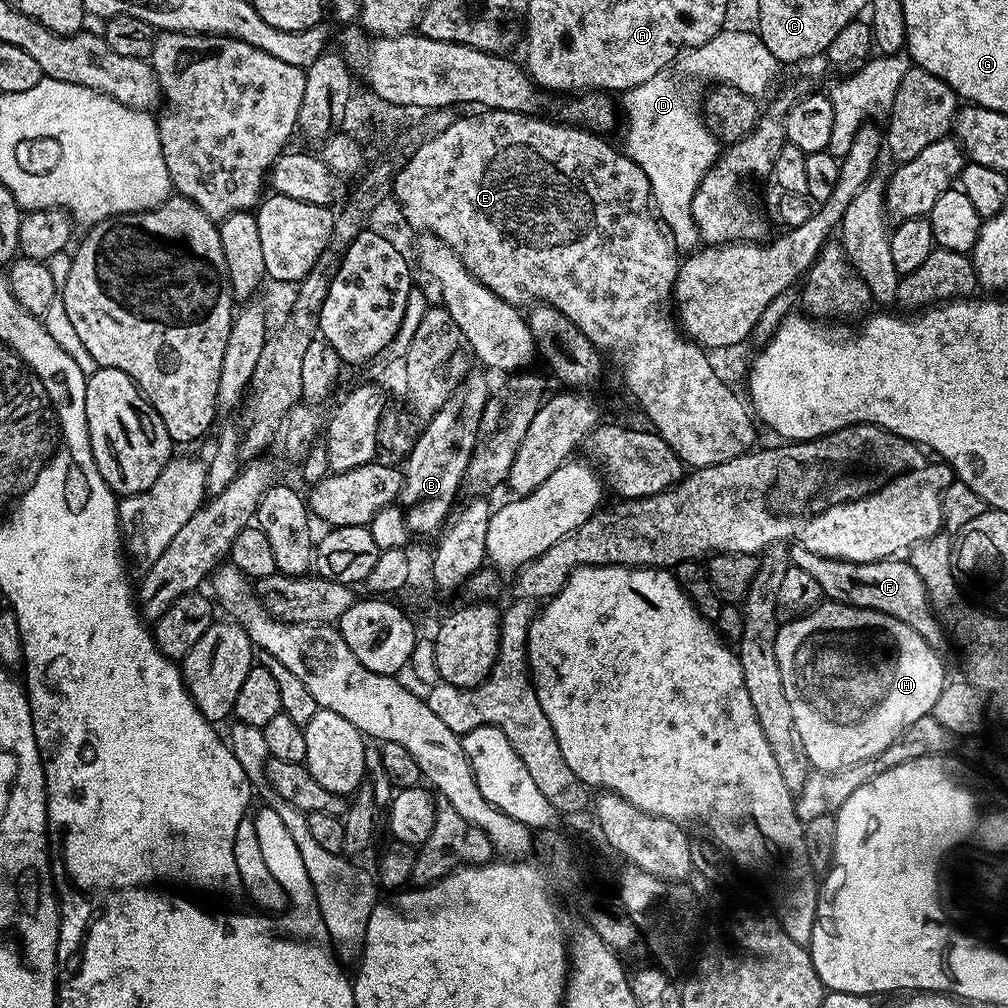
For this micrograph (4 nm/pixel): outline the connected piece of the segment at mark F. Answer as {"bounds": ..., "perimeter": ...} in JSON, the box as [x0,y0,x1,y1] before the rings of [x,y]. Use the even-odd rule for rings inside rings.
{"bounds":[790,546,945,648],"perimeter":[[[796,546],[791,549],[790,560],[795,567],[806,570],[806,574],[814,577],[829,601],[849,604],[855,608],[869,608],[890,618],[898,618],[898,622],[906,622],[910,630],[918,630],[918,634],[922,634],[922,638],[931,648],[941,647],[940,643],[945,636],[942,625],[928,604],[926,586],[922,586],[922,578],[918,578],[918,572],[907,559],[889,558],[859,564],[849,560],[831,560]]]}

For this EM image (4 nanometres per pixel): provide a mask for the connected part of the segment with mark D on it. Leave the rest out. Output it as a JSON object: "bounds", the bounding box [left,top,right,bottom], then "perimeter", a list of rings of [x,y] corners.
{"bounds":[622,26,778,250],"perimeter":[[[728,26],[718,34],[714,34],[714,38],[710,38],[710,42],[702,42],[702,46],[690,48],[681,52],[679,57],[673,60],[667,68],[658,70],[658,74],[654,74],[654,78],[650,78],[646,82],[642,82],[638,86],[634,86],[623,93],[622,100],[624,100],[624,110],[622,106],[622,128],[624,124],[624,144],[622,143],[622,151],[624,155],[628,156],[640,167],[642,174],[646,174],[646,178],[650,184],[650,190],[652,191],[652,202],[655,211],[658,213],[659,219],[662,221],[669,237],[675,242],[677,249],[684,250],[684,248],[688,248],[687,250],[692,250],[701,243],[700,235],[698,234],[698,226],[694,222],[692,203],[694,202],[694,194],[698,190],[702,178],[710,171],[713,164],[715,164],[718,155],[718,141],[716,137],[712,135],[712,131],[704,124],[704,117],[702,115],[702,97],[705,95],[706,89],[712,85],[719,86],[721,84],[728,84],[731,88],[737,88],[742,94],[746,94],[753,98],[760,98],[760,95],[775,82],[776,68],[778,69],[778,61],[774,58],[774,54],[770,54],[770,50],[766,50],[762,38],[755,31],[749,30],[749,32],[739,32],[738,29]]]}

